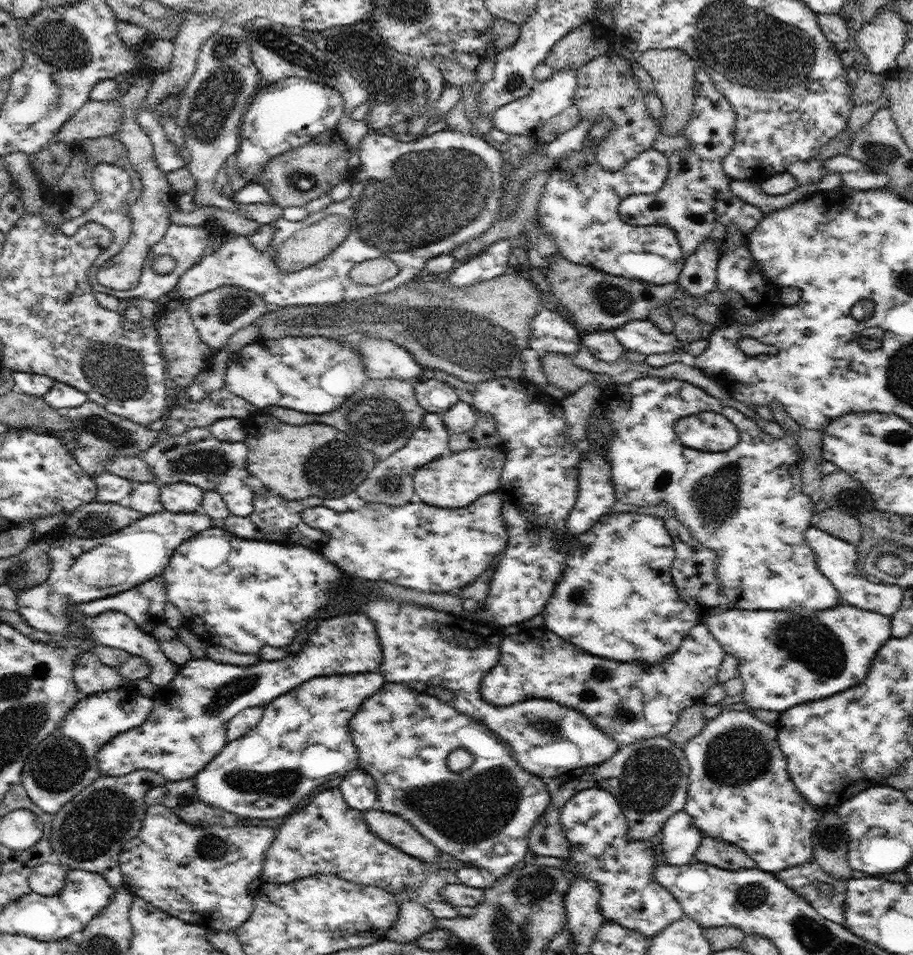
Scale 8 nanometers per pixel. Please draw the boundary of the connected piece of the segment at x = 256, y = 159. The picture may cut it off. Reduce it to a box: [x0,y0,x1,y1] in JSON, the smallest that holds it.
[236,77,345,183]

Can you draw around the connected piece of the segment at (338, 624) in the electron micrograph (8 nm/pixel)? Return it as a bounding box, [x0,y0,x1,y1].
[97,614,382,781]

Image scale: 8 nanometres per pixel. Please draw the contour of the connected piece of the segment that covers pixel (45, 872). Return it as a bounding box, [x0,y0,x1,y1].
[29,864,67,896]

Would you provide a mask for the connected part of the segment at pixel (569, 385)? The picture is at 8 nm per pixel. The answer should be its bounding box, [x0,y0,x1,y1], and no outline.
[541,352,600,395]

